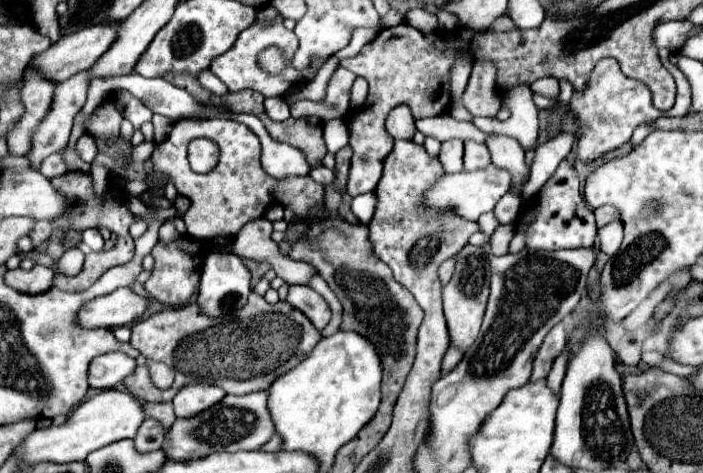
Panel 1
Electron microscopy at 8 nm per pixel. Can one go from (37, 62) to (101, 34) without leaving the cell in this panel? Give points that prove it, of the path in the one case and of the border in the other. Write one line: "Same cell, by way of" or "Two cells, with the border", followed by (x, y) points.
Same cell, by way of (70, 45)

